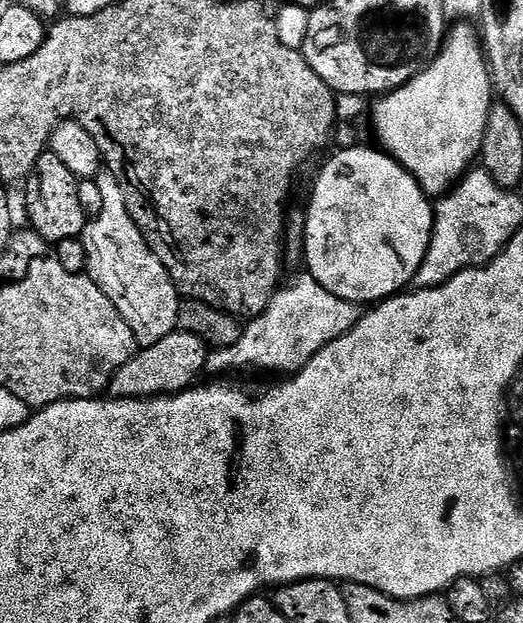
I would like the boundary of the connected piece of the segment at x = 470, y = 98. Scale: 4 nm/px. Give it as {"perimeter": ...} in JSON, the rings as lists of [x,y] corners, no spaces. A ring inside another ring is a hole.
{"perimeter":[[[459,21],[459,23],[450,28],[448,30],[444,40],[443,46],[438,55],[435,56],[434,59],[431,60],[430,63],[427,64],[423,70],[418,71],[418,73],[409,80],[409,82],[403,86],[397,88],[395,91],[389,91],[386,95],[382,96],[378,100],[379,103],[374,104],[373,107],[373,115],[375,111],[375,135],[379,138],[378,146],[382,148],[382,150],[386,151],[391,158],[396,159],[402,167],[410,171],[411,176],[415,179],[418,179],[419,184],[423,186],[423,190],[427,192],[428,196],[431,197],[442,197],[447,194],[448,191],[451,190],[452,187],[455,186],[457,180],[472,166],[471,163],[480,158],[482,149],[483,149],[483,134],[485,133],[485,125],[489,121],[489,113],[491,112],[493,106],[493,84],[491,81],[491,68],[487,66],[487,57],[483,50],[483,45],[481,42],[481,35],[478,30],[475,31],[470,27],[470,22],[467,21]]]}

